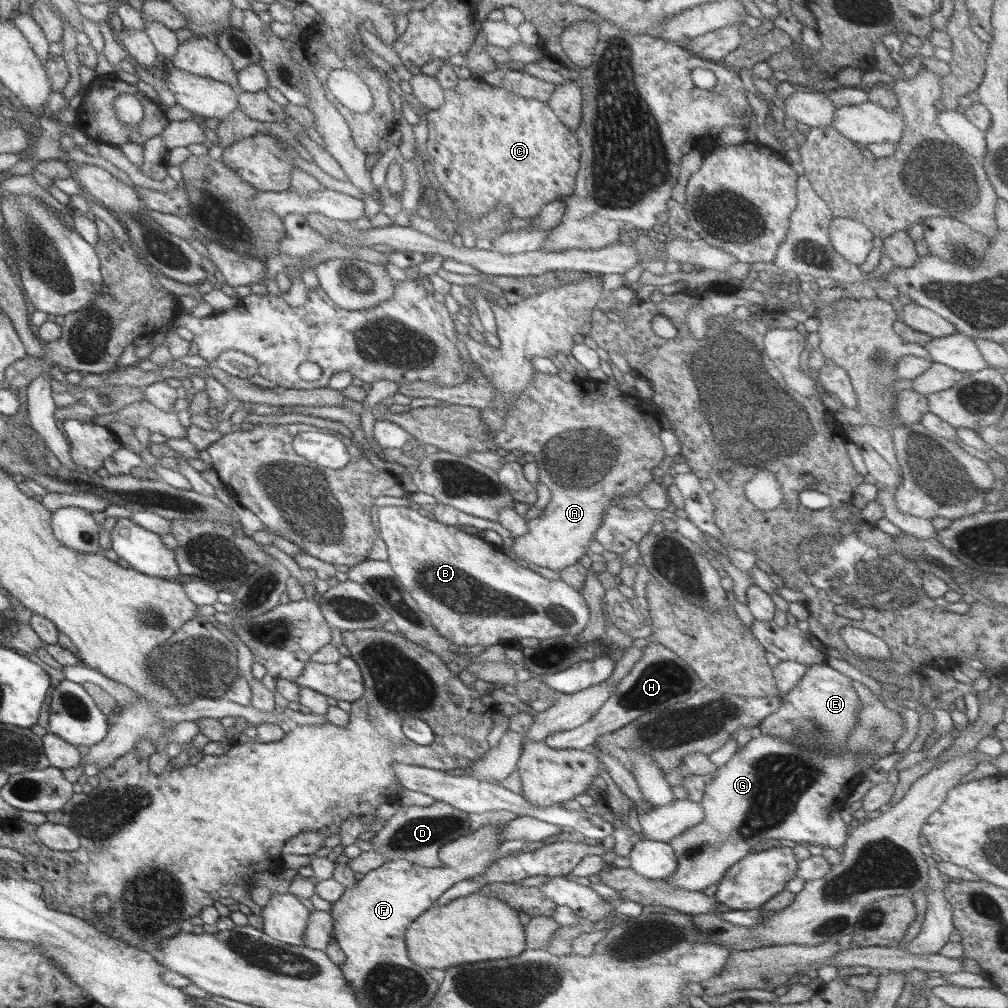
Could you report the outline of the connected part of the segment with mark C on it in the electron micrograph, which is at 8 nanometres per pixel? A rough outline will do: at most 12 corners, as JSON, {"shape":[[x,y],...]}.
{"shape":[[476,76],[427,111],[464,217],[534,219],[582,148],[548,103]]}

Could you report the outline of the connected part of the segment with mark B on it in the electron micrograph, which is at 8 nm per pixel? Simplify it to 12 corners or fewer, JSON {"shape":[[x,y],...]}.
{"shape":[[410,506],[373,510],[450,644],[578,636],[581,591]]}

